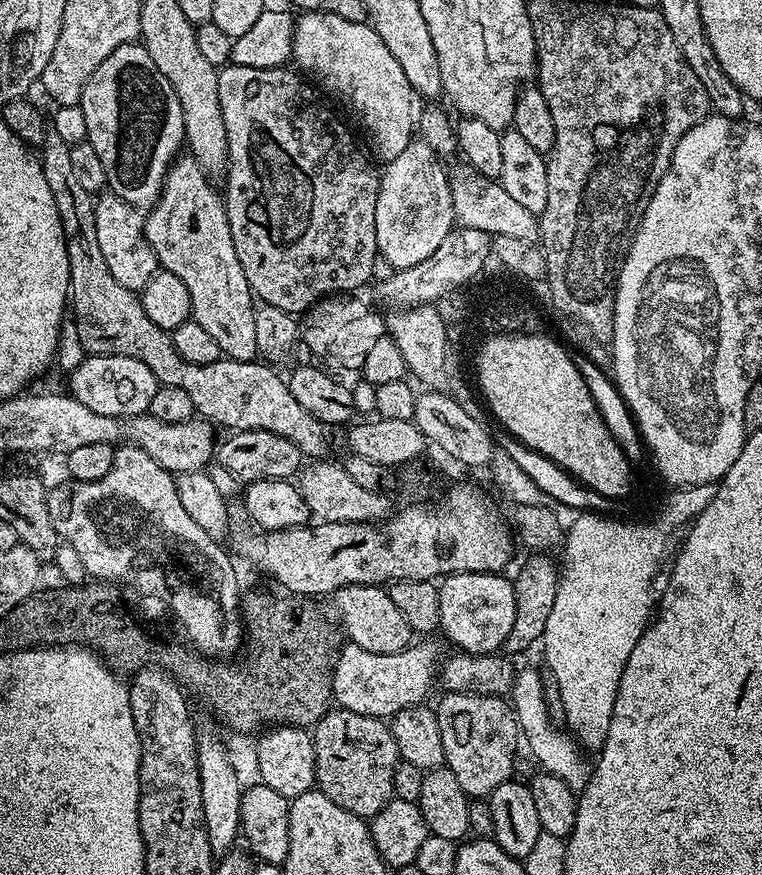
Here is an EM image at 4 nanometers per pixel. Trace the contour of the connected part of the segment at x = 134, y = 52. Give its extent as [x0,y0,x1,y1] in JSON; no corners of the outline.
[79,43,184,209]

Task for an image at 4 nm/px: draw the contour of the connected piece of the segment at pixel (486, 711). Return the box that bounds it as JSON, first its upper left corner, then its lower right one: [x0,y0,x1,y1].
[434,692,521,798]

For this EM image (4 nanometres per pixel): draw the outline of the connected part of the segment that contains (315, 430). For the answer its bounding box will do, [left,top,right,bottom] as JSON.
[38,130,330,460]

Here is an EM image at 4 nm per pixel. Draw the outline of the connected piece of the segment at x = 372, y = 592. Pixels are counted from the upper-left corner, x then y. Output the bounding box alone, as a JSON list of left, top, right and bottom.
[330,584,414,654]

